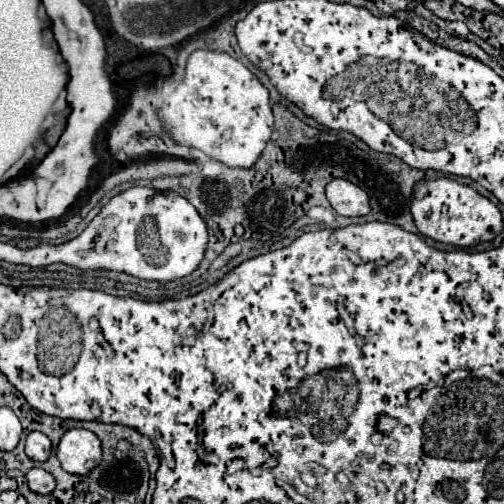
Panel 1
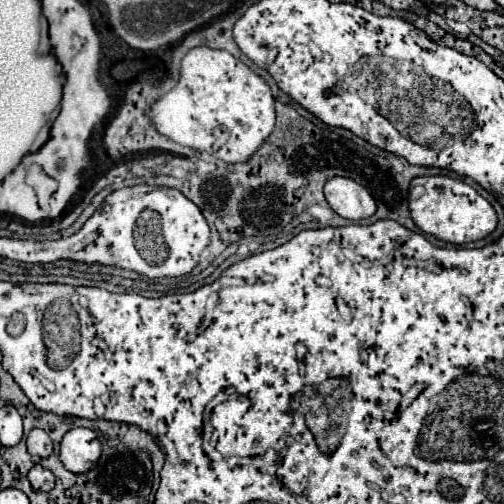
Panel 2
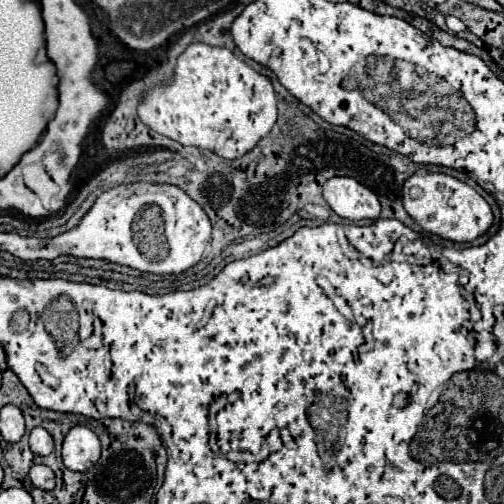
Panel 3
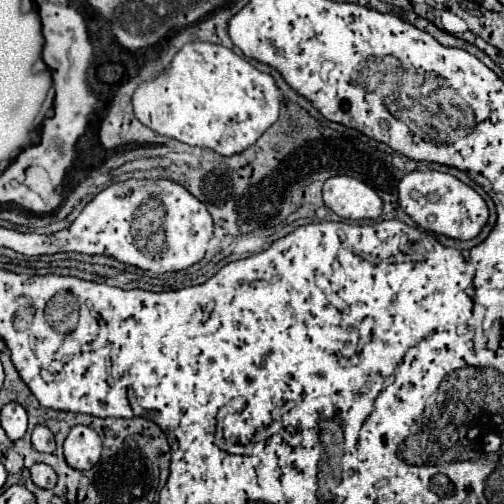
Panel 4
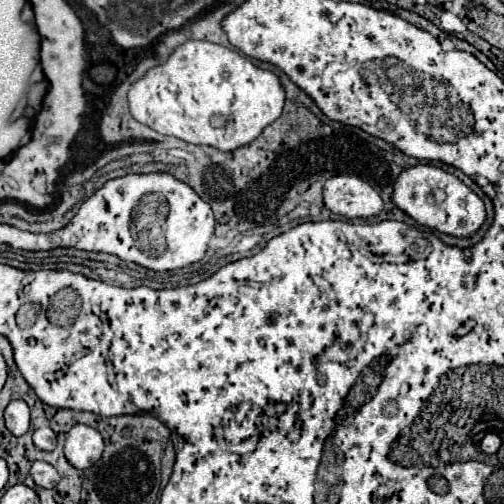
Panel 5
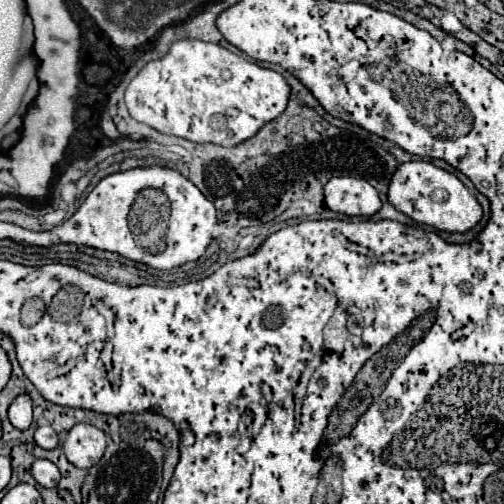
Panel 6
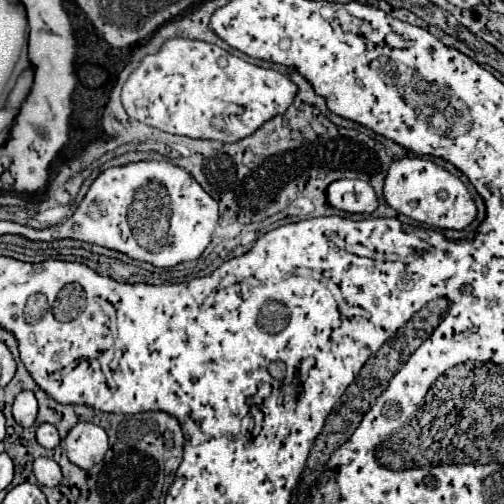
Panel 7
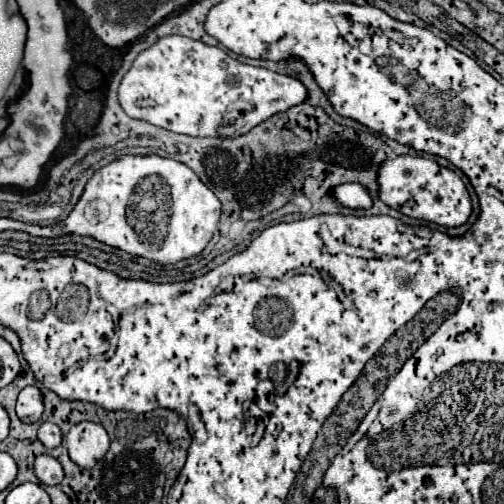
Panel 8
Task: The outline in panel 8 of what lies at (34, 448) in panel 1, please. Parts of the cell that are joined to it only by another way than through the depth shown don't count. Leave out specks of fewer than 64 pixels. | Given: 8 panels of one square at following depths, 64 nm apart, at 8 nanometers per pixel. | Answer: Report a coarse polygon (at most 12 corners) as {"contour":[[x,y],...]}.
{"contour":[[44,422],[38,428],[38,440],[46,448],[62,442],[62,432],[56,424]]}

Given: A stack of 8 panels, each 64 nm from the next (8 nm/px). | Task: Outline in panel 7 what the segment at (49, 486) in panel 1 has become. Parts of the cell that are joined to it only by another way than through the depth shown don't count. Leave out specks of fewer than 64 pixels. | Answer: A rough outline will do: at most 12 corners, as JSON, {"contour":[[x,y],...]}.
{"contour":[[52,458],[34,460],[34,476],[42,486],[58,486],[62,470]]}

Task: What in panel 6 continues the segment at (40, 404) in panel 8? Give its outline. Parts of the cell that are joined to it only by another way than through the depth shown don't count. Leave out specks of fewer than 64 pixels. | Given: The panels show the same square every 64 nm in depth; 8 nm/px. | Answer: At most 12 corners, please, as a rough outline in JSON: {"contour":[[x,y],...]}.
{"contour":[[16,396],[8,418],[18,430],[32,424],[32,398]]}

